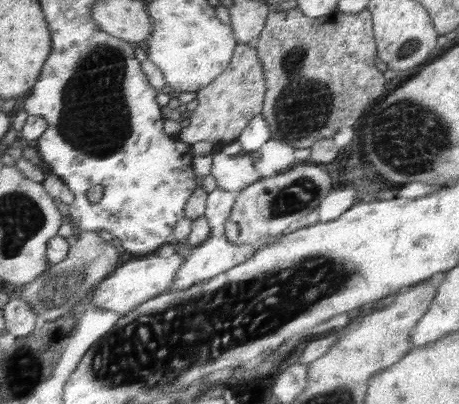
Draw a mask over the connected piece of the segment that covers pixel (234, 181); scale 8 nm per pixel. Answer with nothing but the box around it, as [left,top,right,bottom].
[210,151,262,193]

